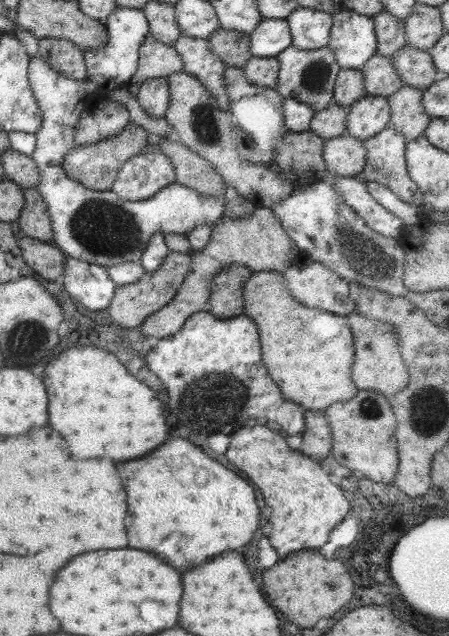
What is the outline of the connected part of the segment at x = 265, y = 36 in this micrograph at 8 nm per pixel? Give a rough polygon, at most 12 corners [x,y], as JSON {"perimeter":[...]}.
{"perimeter":[[264,19],[249,34],[252,57],[291,45],[286,19]]}

